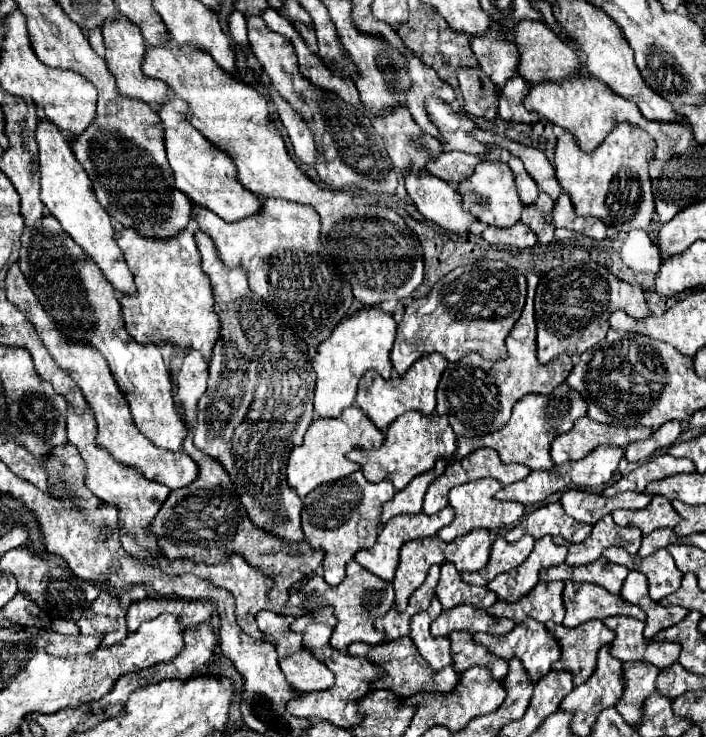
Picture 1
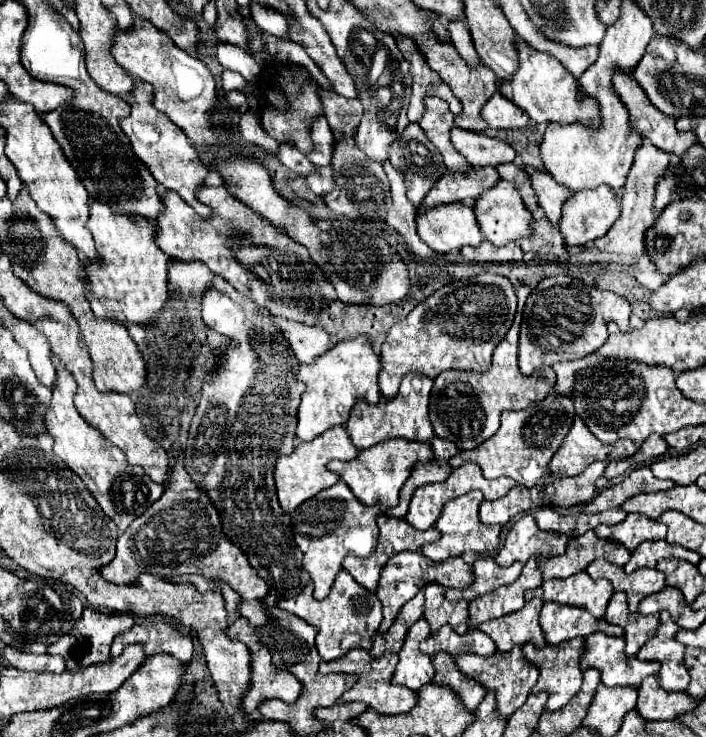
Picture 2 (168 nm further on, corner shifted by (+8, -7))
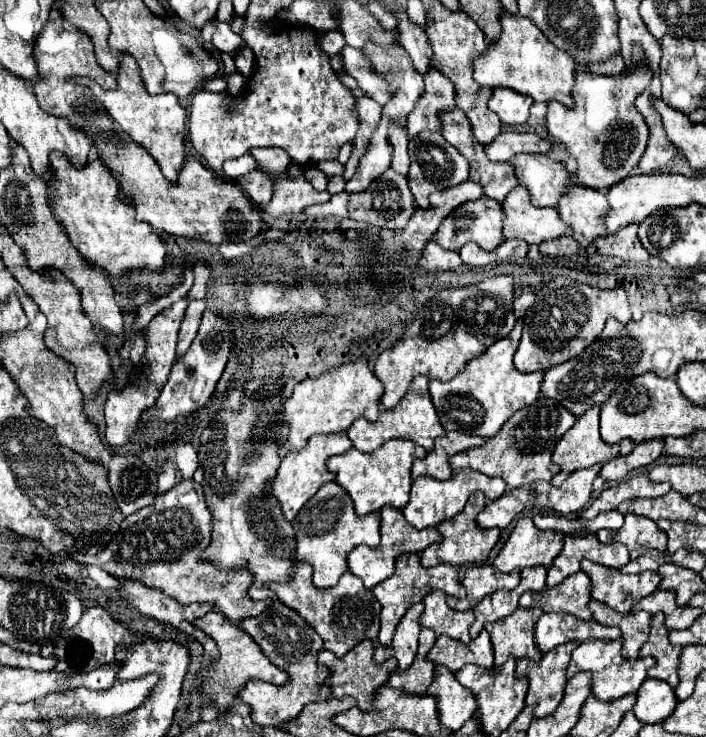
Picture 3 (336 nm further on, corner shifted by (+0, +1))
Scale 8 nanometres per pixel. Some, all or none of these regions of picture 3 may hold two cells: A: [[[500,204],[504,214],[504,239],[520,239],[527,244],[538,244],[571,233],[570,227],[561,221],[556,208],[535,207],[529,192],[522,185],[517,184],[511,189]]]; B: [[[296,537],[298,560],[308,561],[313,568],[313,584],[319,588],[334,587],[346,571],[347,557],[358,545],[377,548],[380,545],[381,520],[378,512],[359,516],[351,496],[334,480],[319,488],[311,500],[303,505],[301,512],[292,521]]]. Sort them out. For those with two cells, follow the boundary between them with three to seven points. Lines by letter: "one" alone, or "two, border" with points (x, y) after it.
A: one
B: one

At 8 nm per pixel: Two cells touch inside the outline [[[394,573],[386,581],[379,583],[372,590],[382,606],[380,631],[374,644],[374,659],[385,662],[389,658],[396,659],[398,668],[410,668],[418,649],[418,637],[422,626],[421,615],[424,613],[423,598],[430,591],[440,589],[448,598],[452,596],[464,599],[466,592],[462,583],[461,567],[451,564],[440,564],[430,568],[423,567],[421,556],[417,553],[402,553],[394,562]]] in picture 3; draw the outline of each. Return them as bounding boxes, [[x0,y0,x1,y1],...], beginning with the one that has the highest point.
[[372,553,466,646],[374,602,423,668]]

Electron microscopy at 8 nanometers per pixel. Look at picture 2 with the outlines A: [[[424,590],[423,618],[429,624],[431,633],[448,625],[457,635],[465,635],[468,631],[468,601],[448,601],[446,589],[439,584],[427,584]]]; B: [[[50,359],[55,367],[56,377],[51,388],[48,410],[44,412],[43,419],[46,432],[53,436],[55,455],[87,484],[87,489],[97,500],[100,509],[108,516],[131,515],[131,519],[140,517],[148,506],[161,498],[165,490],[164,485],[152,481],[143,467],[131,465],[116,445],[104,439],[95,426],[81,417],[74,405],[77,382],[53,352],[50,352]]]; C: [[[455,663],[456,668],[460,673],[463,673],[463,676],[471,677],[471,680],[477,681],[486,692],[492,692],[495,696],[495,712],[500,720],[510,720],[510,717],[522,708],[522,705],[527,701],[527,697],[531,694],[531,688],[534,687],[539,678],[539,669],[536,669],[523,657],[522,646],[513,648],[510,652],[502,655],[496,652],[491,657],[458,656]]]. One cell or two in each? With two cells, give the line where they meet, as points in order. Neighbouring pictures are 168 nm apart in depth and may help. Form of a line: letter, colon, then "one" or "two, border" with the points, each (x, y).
A: one
B: one
C: one

